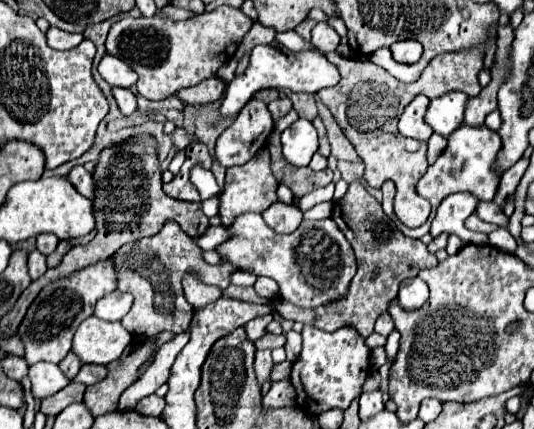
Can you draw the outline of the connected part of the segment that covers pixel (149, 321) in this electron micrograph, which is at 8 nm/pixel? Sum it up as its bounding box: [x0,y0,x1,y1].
[109,220,269,336]

